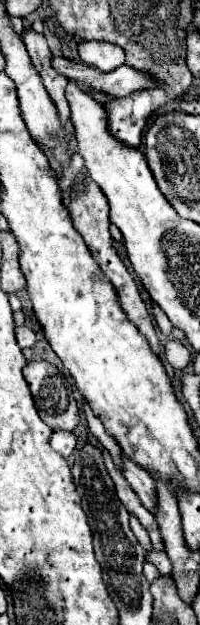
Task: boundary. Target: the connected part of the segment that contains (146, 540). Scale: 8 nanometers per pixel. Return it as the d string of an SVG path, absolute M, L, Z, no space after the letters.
M130 515L130 529L134 531L134 535L136 535L138 543L144 547L144 551L148 553L148 551L152 549L152 545L150 545L150 537L148 537L148 531L138 523L138 519L136 519L134 515Z

